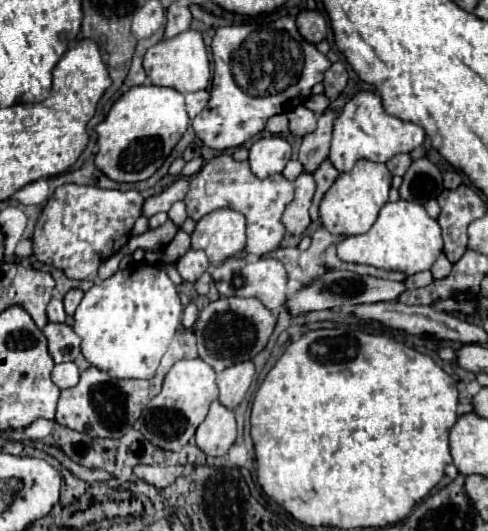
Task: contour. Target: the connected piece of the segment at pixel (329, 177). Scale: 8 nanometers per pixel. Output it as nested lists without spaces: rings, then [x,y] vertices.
[[[325,160],[319,168],[317,168],[317,172],[313,174],[313,178],[315,178],[315,184],[317,184],[317,190],[315,190],[315,196],[313,196],[313,204],[311,204],[311,220],[313,222],[319,222],[319,202],[321,202],[321,198],[323,198],[323,194],[331,188],[331,184],[335,182],[335,178],[339,176],[339,172],[331,166],[331,162],[329,160]]]

